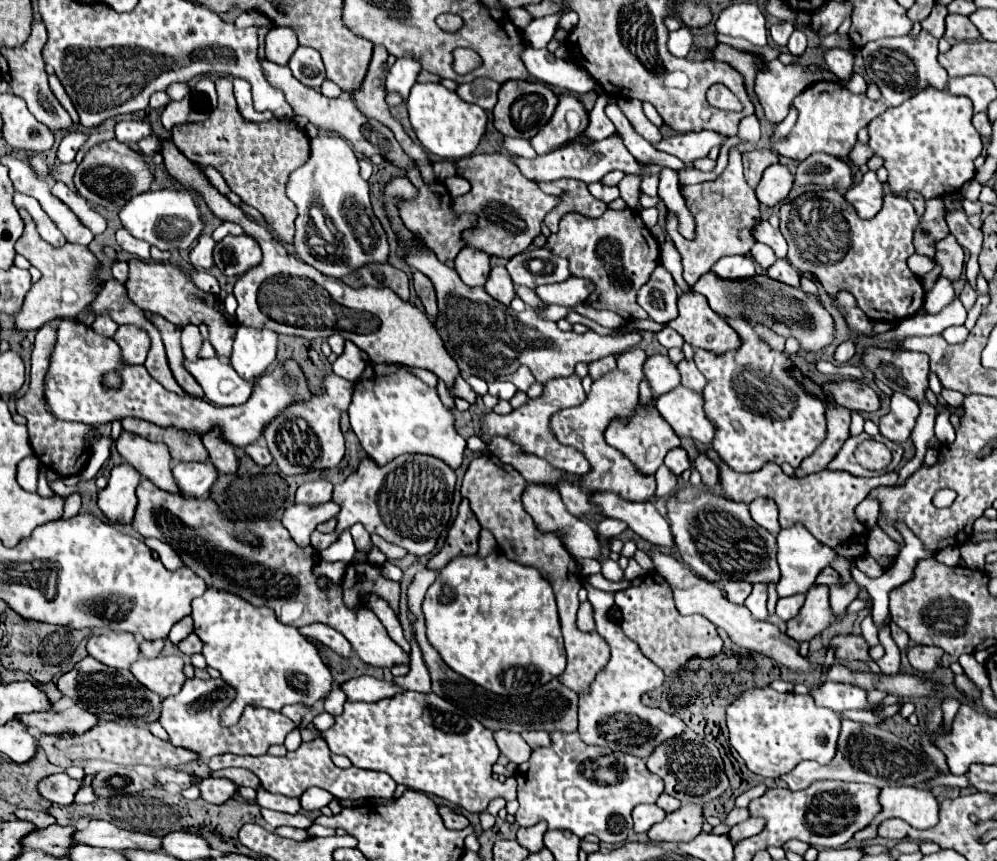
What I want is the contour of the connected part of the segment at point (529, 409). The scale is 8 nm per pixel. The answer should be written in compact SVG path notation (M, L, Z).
M577 374L573 376L567 376L567 378L553 378L553 380L547 380L543 384L543 392L539 398L535 400L529 400L527 404L523 404L521 408L513 410L511 414L507 416L499 416L495 412L483 416L483 438L489 440L489 436L509 436L515 444L519 444L521 448L525 448L525 452L529 454L535 454L539 458L545 458L549 460L553 466L561 468L561 470L567 470L567 472L573 472L573 474L587 474L591 470L587 458L583 456L583 452L579 452L577 448L571 448L571 446L565 446L561 444L555 434L551 432L551 416L563 408L569 408L569 406L579 406L581 402L585 400L585 392L583 392L583 386L581 386L581 378Z

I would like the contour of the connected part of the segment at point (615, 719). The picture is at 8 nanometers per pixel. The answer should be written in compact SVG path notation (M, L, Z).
M581 576L581 586L587 590L587 600L593 604L595 632L609 644L611 658L605 668L597 674L589 690L579 694L579 734L585 744L605 746L613 752L629 752L641 756L643 760L661 744L661 740L679 736L687 726L675 714L667 714L659 708L647 708L641 704L641 696L653 688L659 688L665 682L665 674L657 664L653 664L639 646L629 640L621 626L607 618L607 612L613 606L613 594L601 592L587 582L587 576Z

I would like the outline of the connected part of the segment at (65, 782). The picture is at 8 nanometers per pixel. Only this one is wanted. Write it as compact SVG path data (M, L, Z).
M53 774L39 782L39 792L43 798L67 806L73 804L73 798L81 786L83 786L81 780L73 780L67 774Z

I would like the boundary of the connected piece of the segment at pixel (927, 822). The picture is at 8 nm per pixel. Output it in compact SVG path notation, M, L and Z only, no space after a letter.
M913 786L883 788L879 800L881 800L883 812L875 816L869 828L857 832L855 840L863 842L863 840L877 838L877 828L881 826L881 822L889 818L901 818L915 828L931 828L939 820L939 802L929 790L913 788Z

